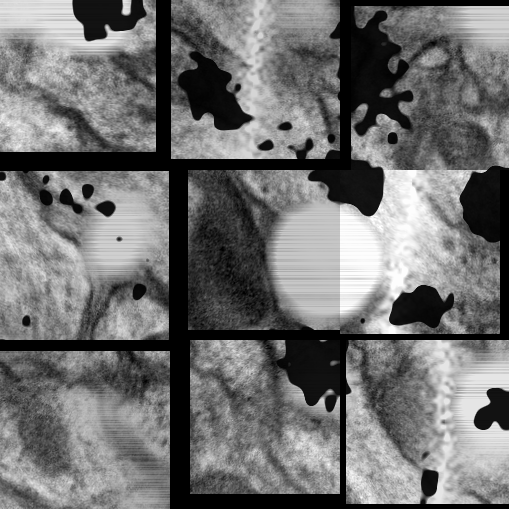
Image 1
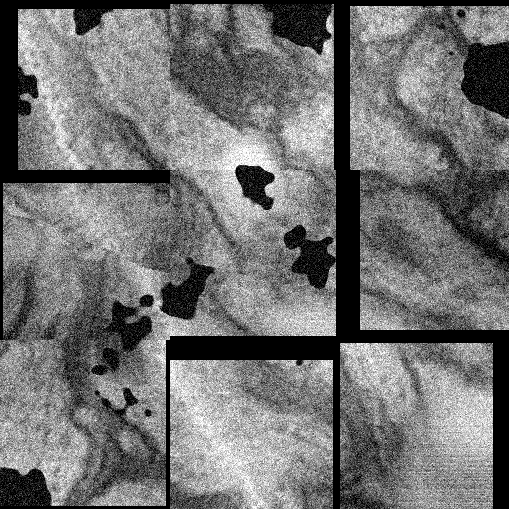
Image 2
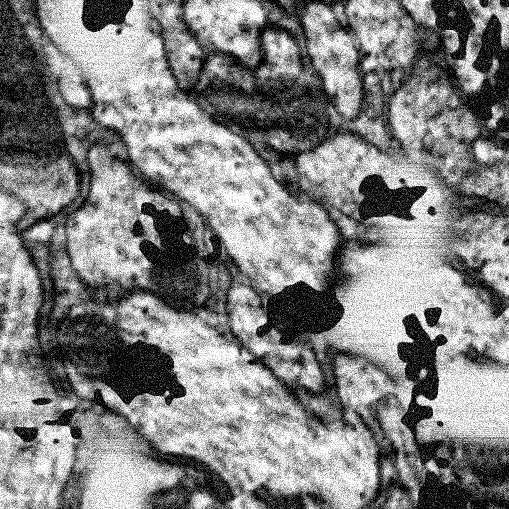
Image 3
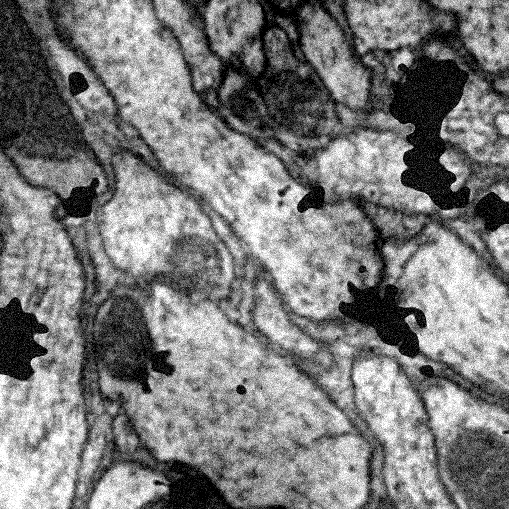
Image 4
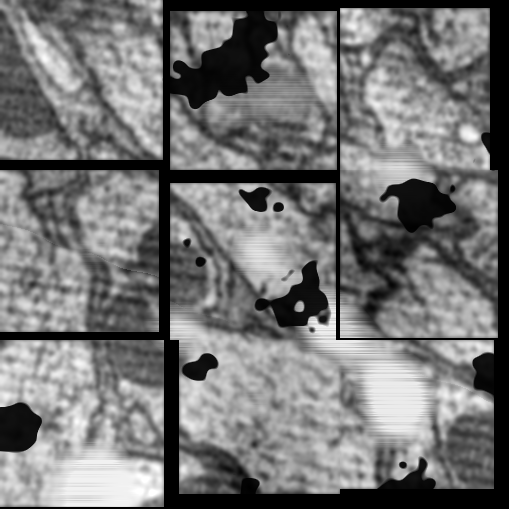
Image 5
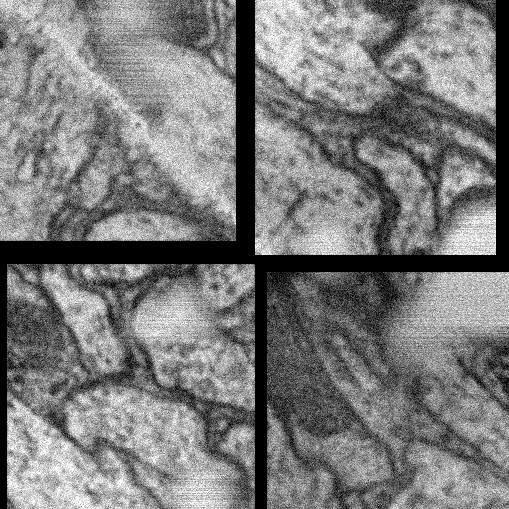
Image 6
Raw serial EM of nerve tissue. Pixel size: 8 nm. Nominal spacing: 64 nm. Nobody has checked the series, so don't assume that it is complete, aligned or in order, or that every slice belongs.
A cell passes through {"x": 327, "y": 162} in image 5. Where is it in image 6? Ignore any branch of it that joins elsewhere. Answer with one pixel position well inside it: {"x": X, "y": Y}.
{"x": 169, "y": 437}

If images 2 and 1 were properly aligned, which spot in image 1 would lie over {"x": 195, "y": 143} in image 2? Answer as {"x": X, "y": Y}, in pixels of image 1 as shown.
{"x": 372, "y": 471}

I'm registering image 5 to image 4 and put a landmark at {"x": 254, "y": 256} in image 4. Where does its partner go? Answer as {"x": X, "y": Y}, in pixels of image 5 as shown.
{"x": 233, "y": 258}

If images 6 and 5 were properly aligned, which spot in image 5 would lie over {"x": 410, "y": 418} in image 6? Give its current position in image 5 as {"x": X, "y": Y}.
{"x": 102, "y": 123}

